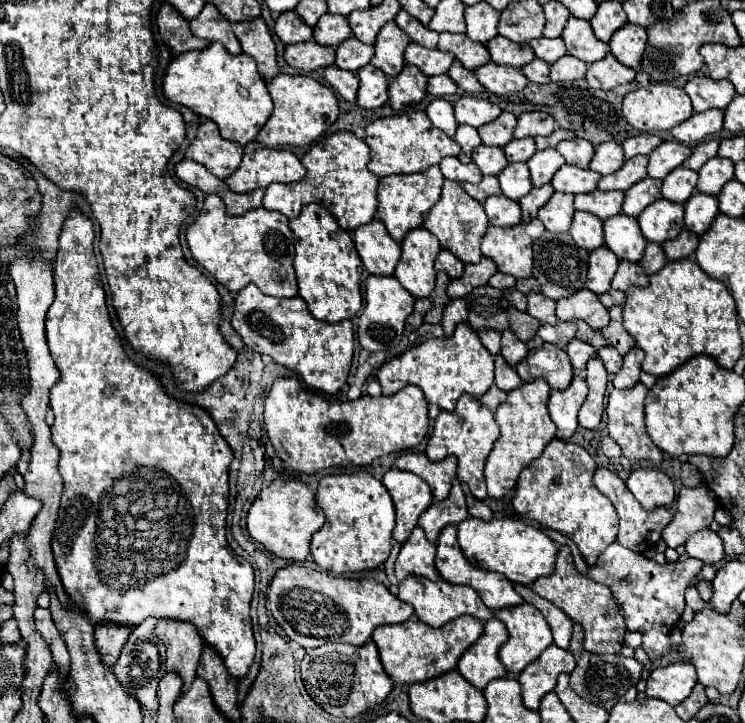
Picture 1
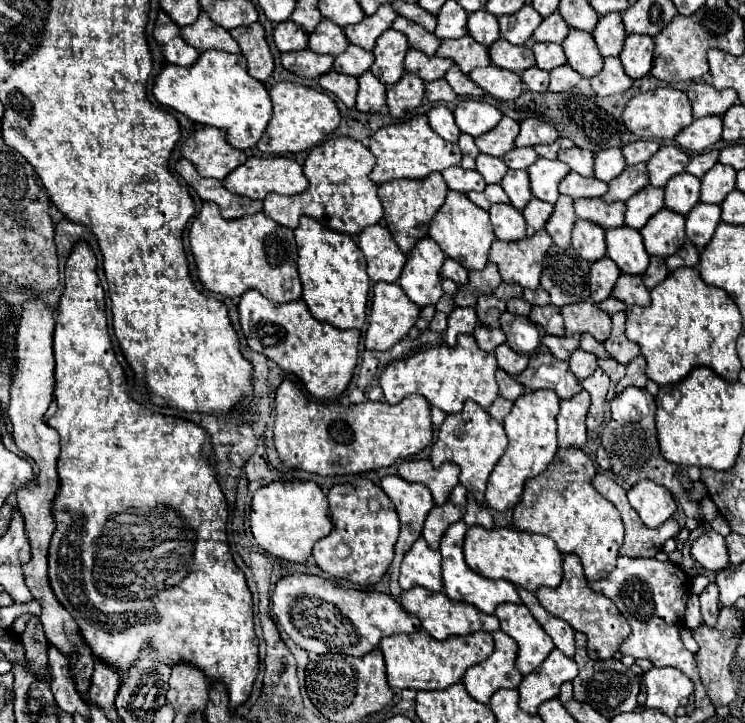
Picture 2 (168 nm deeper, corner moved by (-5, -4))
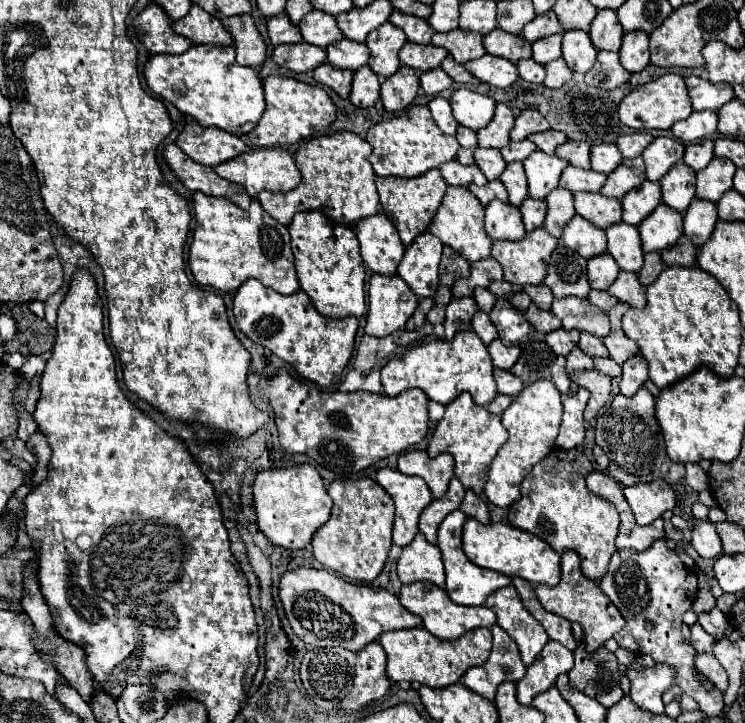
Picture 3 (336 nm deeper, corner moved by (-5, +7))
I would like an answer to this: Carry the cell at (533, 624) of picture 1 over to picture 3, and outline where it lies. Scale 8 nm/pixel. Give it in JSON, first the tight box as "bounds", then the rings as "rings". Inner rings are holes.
{"bounds":[484,585,550,665],"rings":[[[512,585],[502,587],[494,591],[484,605],[496,613],[498,625],[518,643],[524,665],[530,665],[550,641],[550,637],[546,635],[546,629],[542,629],[542,625],[522,605],[518,591]]]}

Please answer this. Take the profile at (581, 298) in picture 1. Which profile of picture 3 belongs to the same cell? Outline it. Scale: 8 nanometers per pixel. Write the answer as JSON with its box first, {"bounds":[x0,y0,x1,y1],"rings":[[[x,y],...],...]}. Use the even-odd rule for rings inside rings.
{"bounds":[552,297,610,337],"rings":[[[562,297],[554,299],[552,309],[556,317],[562,321],[564,329],[578,329],[578,331],[588,331],[596,337],[606,337],[610,331],[610,321],[608,315],[598,309],[596,305],[590,305],[588,299],[580,297]]]}

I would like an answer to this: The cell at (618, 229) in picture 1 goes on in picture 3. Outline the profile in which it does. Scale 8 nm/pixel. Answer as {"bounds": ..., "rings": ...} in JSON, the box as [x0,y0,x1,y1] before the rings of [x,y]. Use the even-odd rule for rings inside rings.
{"bounds":[606,221,644,271],"rings":[[[624,221],[610,225],[606,229],[608,237],[608,253],[616,259],[620,269],[624,271],[640,271],[644,263],[644,251],[640,243],[640,233],[634,225]]]}

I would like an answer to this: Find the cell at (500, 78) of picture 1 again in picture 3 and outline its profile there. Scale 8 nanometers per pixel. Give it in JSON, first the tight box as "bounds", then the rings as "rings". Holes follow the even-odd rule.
{"bounds":[464,55,518,89],"rings":[[[484,55],[480,59],[474,59],[464,65],[476,79],[490,83],[494,87],[506,89],[518,79],[518,69],[512,61],[504,57],[494,57],[494,55]]]}

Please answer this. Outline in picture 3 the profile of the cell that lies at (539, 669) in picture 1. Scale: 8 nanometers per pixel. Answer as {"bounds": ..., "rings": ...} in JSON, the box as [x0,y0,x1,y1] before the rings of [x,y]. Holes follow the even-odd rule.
{"bounds":[516,641,572,705],"rings":[[[548,641],[536,661],[528,667],[526,675],[516,683],[516,697],[522,705],[530,705],[538,693],[544,693],[556,683],[560,673],[572,667],[572,651],[558,641]]]}

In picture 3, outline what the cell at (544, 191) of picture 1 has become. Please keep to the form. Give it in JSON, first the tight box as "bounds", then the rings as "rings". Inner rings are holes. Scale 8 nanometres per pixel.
{"bounds":[520,197,546,231],"rings":[[[526,197],[524,203],[520,205],[522,211],[522,219],[526,225],[526,231],[538,229],[544,225],[544,217],[546,217],[546,201],[544,199],[534,199],[534,197]]]}

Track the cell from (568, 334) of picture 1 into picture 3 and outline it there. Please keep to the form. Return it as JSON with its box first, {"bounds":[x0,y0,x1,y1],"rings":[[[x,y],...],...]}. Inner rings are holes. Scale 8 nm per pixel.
{"bounds":[546,329,580,355],"rings":[[[558,329],[558,331],[550,331],[546,333],[546,343],[550,345],[550,349],[558,355],[568,355],[576,345],[578,345],[578,337],[580,333],[574,331],[566,331],[566,329]]]}

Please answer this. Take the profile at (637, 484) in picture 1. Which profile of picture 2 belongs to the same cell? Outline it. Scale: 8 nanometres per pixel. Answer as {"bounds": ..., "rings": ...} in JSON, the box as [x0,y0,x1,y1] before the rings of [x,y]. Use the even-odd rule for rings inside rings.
{"bounds":[628,480,676,528],"rings":[[[642,480],[632,486],[628,490],[628,502],[630,506],[634,506],[640,520],[648,528],[658,528],[676,512],[676,502],[672,494],[664,486],[654,484],[652,480]]]}

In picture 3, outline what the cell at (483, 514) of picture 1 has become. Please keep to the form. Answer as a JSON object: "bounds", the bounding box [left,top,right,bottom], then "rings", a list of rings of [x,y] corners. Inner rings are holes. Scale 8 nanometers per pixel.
{"bounds":[460,489,490,523],"rings":[[[468,489],[466,491],[466,497],[464,497],[464,501],[462,501],[462,505],[460,505],[460,509],[468,515],[468,517],[474,517],[474,519],[478,519],[480,523],[490,523],[490,513],[488,513],[488,505],[472,491],[472,489]]]}

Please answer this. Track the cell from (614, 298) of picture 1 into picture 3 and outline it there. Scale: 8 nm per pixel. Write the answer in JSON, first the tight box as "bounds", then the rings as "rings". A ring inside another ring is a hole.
{"bounds":[588,291,618,311],"rings":[[[590,291],[588,299],[594,305],[598,305],[598,309],[602,309],[602,311],[610,311],[610,307],[618,303],[618,299],[614,295],[610,295],[608,291]]]}

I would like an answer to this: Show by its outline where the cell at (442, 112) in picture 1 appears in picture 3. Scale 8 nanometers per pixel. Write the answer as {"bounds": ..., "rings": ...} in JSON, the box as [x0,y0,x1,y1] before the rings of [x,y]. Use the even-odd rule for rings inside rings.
{"bounds":[428,97,456,135],"rings":[[[434,97],[430,103],[428,103],[430,111],[432,111],[432,117],[436,121],[436,125],[446,133],[446,135],[456,135],[456,119],[452,115],[452,107],[450,103],[444,99],[444,97]]]}

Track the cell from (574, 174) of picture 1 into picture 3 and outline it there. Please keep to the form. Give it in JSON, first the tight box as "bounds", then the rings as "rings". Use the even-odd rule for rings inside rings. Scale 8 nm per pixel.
{"bounds":[560,165,606,193],"rings":[[[568,165],[562,171],[562,177],[560,177],[560,187],[568,189],[572,193],[600,191],[604,183],[606,183],[604,173],[598,173],[598,171],[592,171],[592,169],[586,171],[586,169],[580,169],[580,167],[574,167],[574,165]]]}

